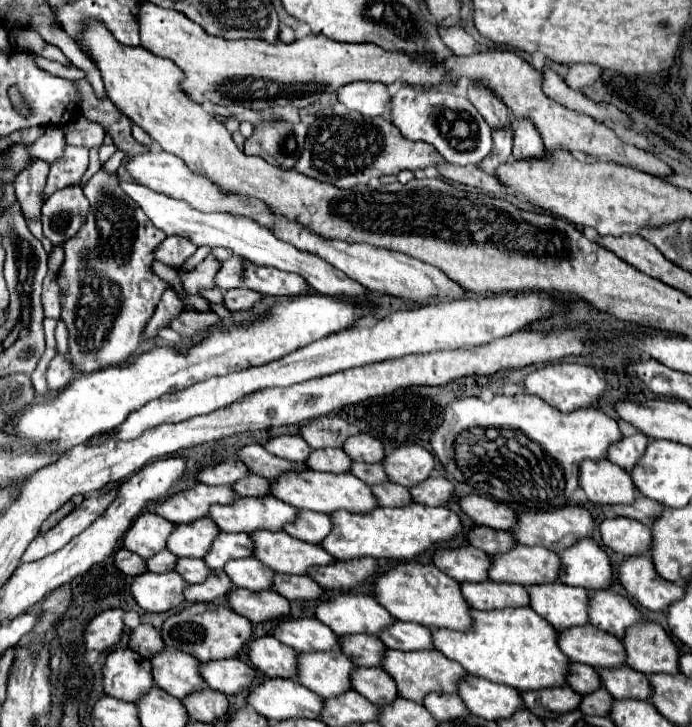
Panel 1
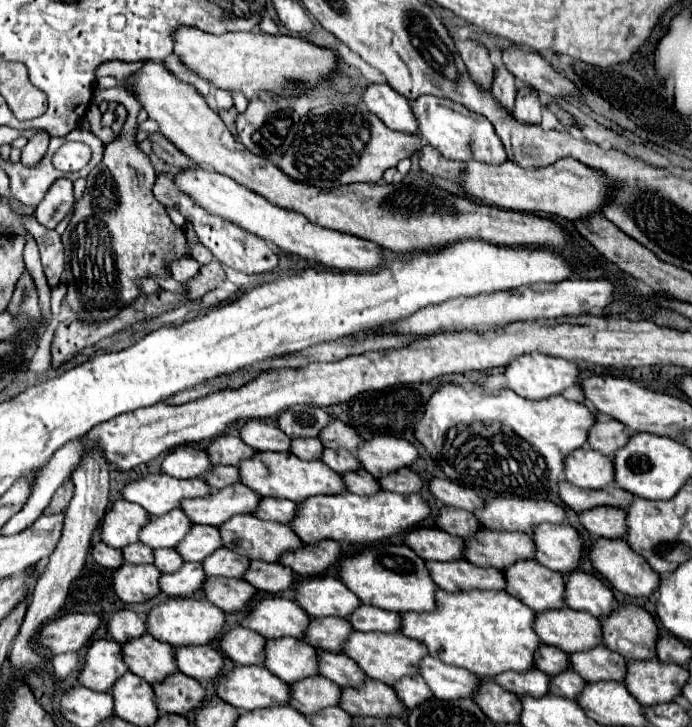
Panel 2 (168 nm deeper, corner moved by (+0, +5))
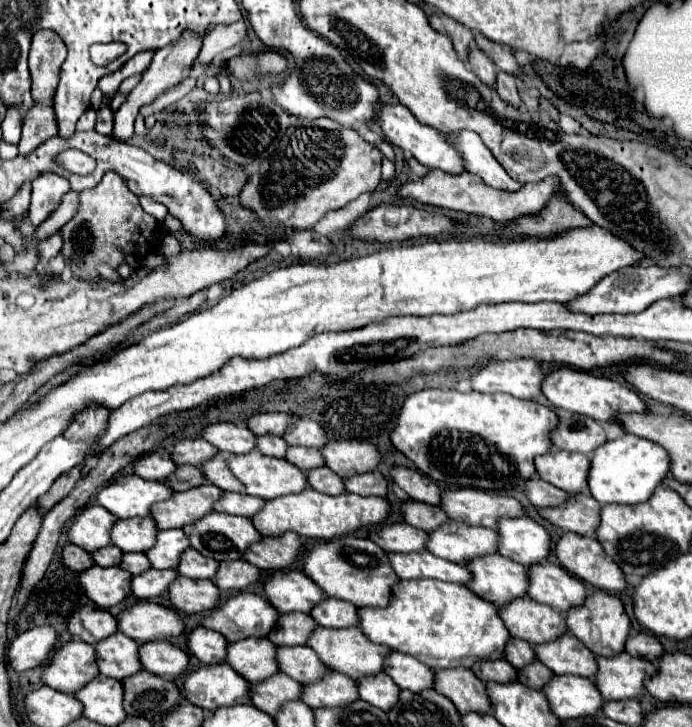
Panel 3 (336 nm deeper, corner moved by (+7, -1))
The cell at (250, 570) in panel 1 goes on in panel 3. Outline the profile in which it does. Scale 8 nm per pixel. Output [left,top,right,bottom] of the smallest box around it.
[176,548,218,578]

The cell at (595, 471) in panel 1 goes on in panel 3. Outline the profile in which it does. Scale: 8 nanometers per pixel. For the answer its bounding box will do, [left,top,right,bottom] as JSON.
[536,448,590,494]

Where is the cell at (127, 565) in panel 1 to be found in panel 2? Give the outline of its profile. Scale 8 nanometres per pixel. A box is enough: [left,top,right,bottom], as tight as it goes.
[91,542,123,568]

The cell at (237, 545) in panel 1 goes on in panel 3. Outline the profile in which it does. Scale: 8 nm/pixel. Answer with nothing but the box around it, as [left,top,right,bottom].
[148,530,190,570]

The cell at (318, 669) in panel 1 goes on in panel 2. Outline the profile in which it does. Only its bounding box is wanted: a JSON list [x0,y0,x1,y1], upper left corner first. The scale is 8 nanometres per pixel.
[263,640,317,684]

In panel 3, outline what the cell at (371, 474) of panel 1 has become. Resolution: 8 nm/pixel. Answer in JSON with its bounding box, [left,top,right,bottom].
[288,446,326,472]

